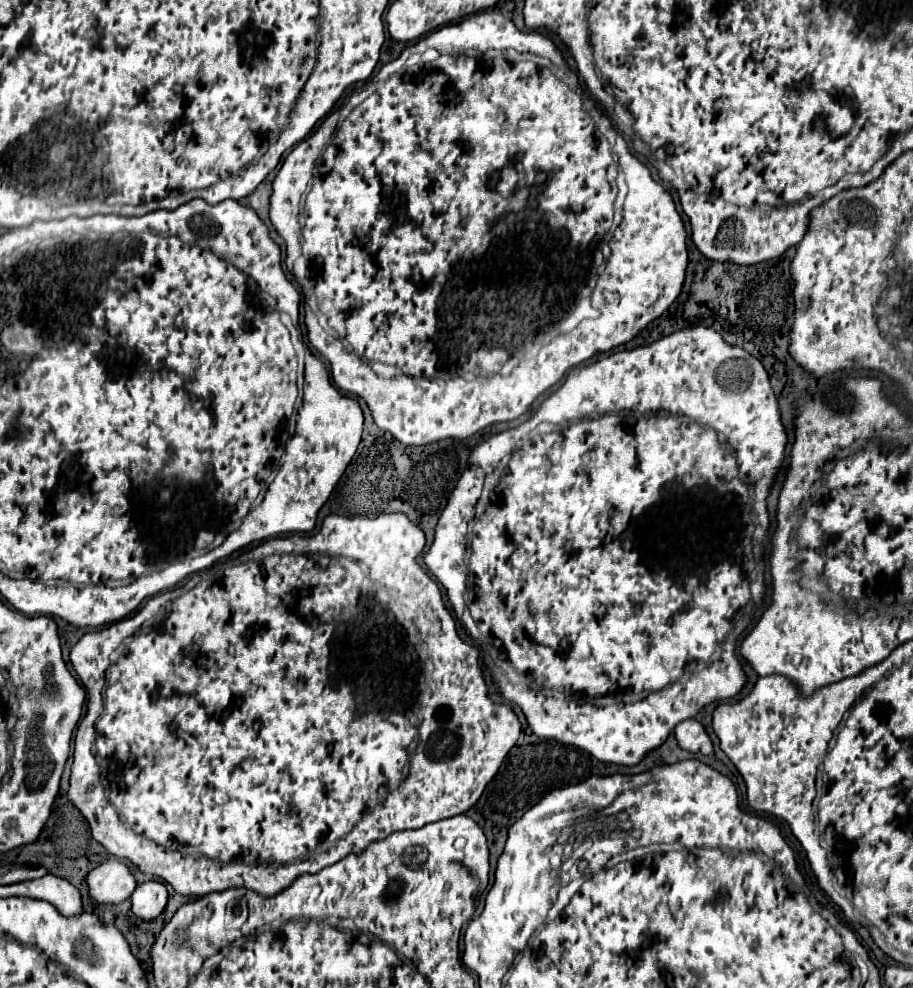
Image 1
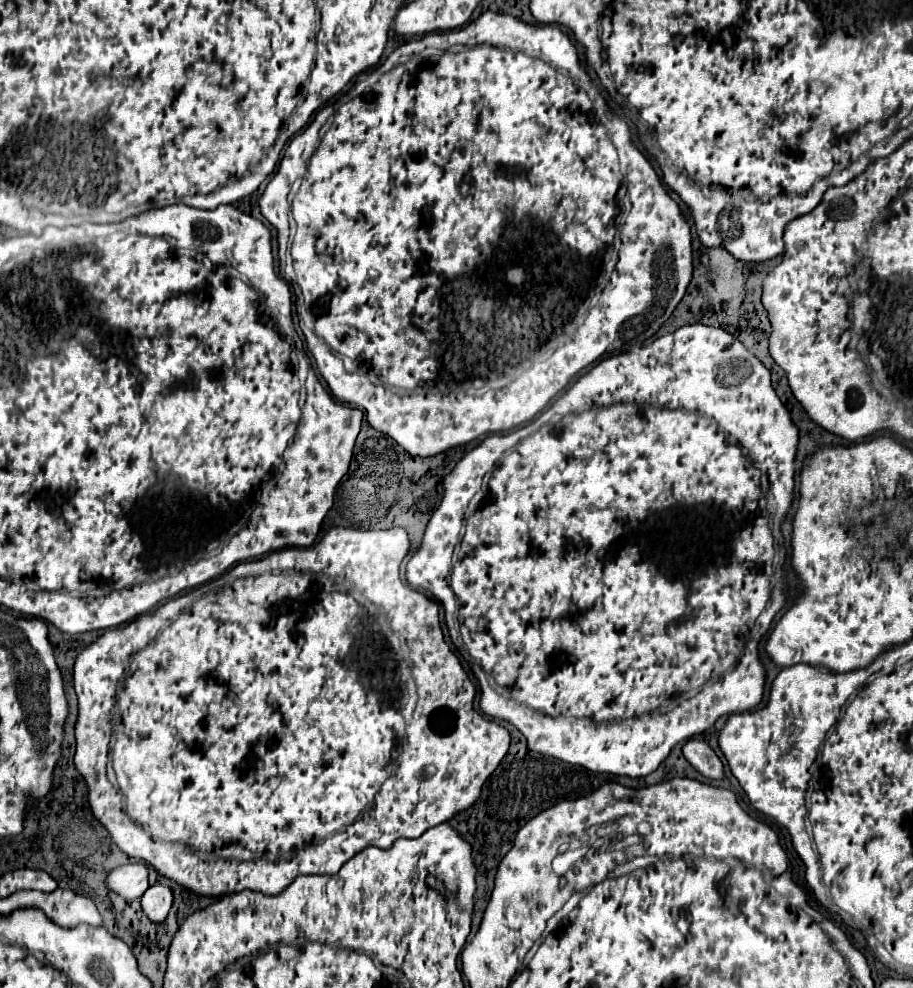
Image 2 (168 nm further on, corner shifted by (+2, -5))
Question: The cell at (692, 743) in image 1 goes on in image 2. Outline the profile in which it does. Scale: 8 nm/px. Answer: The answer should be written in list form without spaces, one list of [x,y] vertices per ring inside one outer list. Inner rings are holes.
[[[690,739],[682,747],[688,763],[706,779],[724,779],[724,765],[712,747],[702,739]]]

